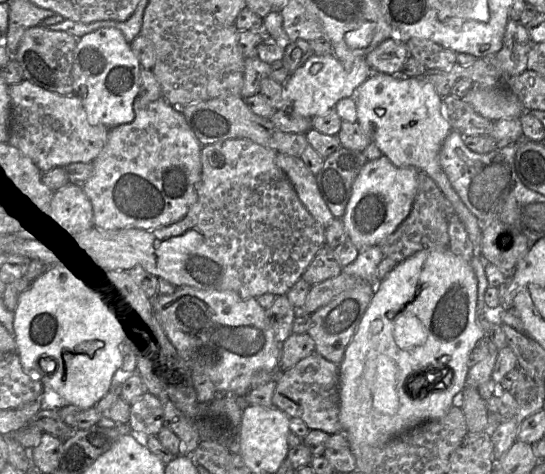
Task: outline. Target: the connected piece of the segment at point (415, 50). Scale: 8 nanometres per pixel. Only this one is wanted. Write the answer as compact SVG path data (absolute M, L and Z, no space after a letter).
M411 38L404 42L410 56L423 63L427 70L447 69L457 63L457 53L427 39Z

